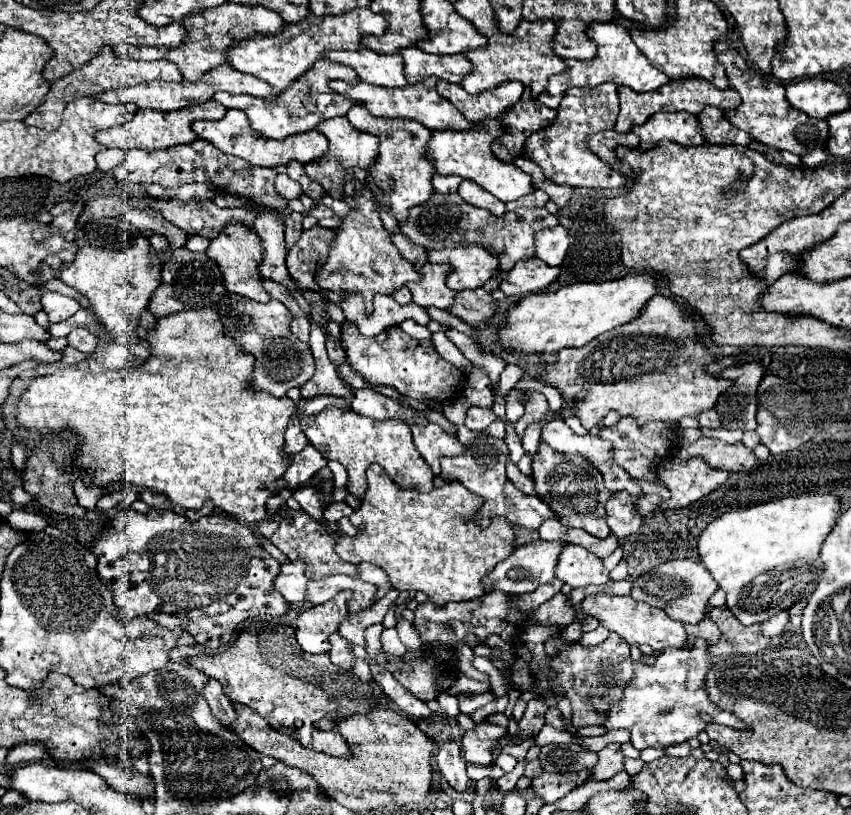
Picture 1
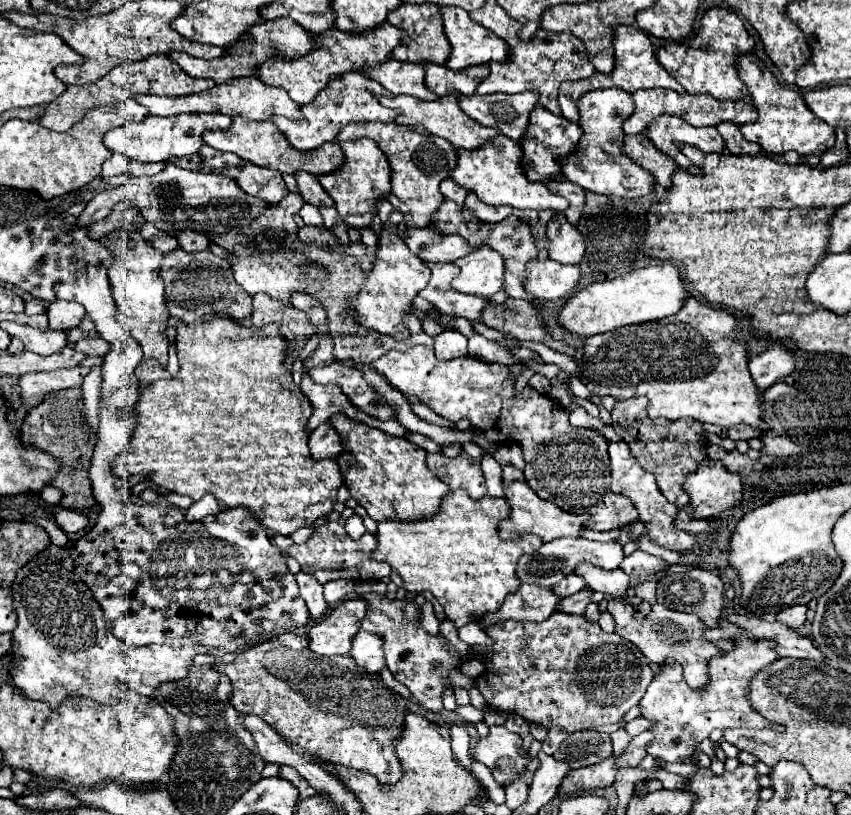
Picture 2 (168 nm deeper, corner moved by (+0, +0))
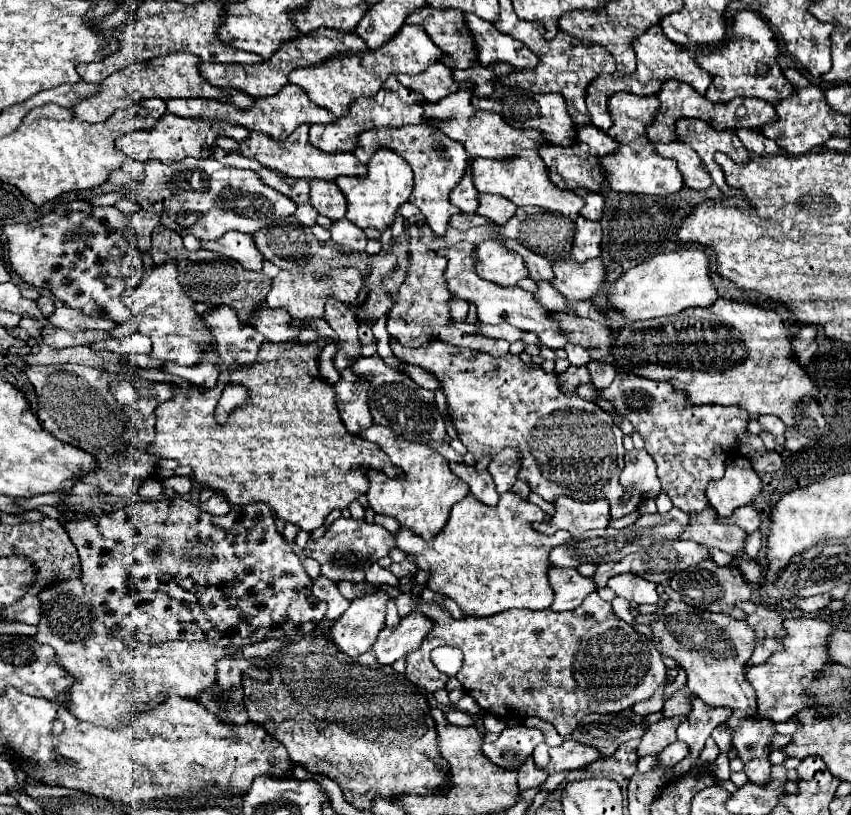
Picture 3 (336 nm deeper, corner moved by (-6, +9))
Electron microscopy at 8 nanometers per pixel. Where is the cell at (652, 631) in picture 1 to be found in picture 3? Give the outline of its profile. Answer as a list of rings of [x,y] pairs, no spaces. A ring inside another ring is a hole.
[[[667,601],[663,609],[663,617],[657,623],[651,623],[653,627],[653,637],[661,639],[661,653],[673,657],[687,673],[687,687],[707,705],[711,707],[726,706],[733,710],[733,719],[729,723],[733,731],[733,745],[737,749],[737,755],[745,763],[745,773],[751,783],[755,785],[767,785],[771,781],[771,743],[777,731],[773,729],[773,723],[769,719],[757,719],[757,695],[749,681],[745,679],[745,663],[749,661],[755,645],[757,645],[757,635],[753,627],[747,621],[737,621],[731,615],[725,613],[707,613],[699,611],[695,607],[689,607],[687,603],[679,601]]]

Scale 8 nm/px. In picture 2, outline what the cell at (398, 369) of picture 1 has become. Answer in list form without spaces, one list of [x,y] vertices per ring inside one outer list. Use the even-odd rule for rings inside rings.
[[[413,346],[407,352],[389,350],[385,356],[381,356],[375,362],[375,370],[403,396],[415,396],[419,402],[429,406],[435,414],[457,422],[461,418],[469,418],[471,424],[485,432],[489,440],[493,442],[517,442],[523,448],[525,456],[525,480],[527,484],[537,492],[539,498],[555,502],[561,510],[573,512],[573,514],[587,514],[589,520],[585,528],[607,532],[613,528],[623,528],[625,524],[637,520],[637,508],[627,500],[623,494],[613,494],[609,488],[609,460],[607,460],[607,440],[587,428],[573,428],[567,420],[569,412],[547,398],[545,394],[539,394],[531,386],[527,386],[523,392],[515,394],[513,386],[515,382],[509,380],[509,370],[505,364],[491,364],[477,358],[455,358],[441,362],[435,358],[435,352],[431,346]]]

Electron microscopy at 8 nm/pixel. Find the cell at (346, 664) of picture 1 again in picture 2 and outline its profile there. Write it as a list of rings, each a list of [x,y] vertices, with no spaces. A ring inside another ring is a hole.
[[[359,630],[353,638],[349,658],[353,658],[357,662],[357,666],[365,668],[367,672],[373,672],[373,674],[381,672],[385,668],[383,640],[379,640],[379,636],[375,636],[375,634]]]

